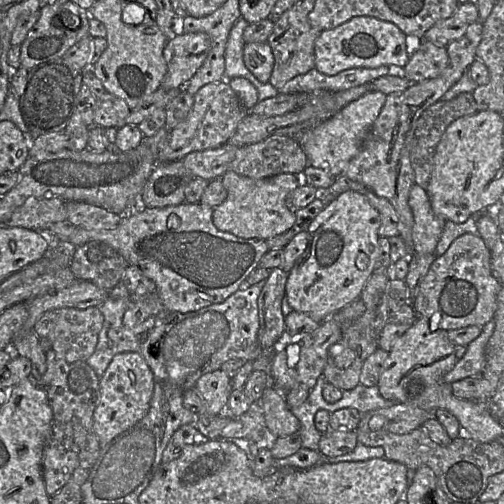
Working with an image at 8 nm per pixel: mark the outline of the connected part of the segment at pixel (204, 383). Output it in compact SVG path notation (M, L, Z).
M222 369L202 375L194 389L207 404L212 415L225 414L230 394L233 390L231 378Z

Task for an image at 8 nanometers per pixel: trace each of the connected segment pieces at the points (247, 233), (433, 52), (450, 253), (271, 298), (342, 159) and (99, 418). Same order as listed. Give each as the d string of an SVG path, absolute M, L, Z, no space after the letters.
M229 170L221 177L221 181L227 190L227 198L222 204L213 208L212 216L214 225L220 231L232 233L240 238L258 238L266 241L293 227L296 220L296 209L291 207L290 197L299 187L299 176L297 174L282 173L269 178L254 179Z
M420 40L404 66L405 78L417 83L438 77L448 63L445 46Z
M465 233L447 251L435 258L412 303L417 316L429 320L431 331L484 326L493 320L501 283L491 271L491 252L479 235Z
M280 268L272 269L258 297L258 341L264 349L271 348L285 331L282 299L287 279L287 272Z
M371 90L347 104L332 118L305 131L298 142L307 156L308 165L322 168L334 177L341 175L350 160L358 154L365 137L381 112L386 97L383 92Z
M123 352L113 357L100 377L98 401L93 415L93 429L101 448L146 416L150 409L153 393L154 375L141 354Z

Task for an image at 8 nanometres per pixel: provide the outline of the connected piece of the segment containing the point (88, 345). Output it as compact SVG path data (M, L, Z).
M98 306L86 309L59 308L45 312L34 326L40 338L47 338L56 353L67 362L87 361L95 351L104 317Z

